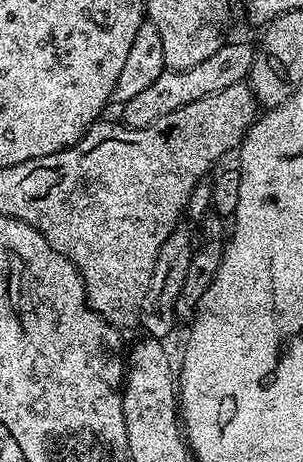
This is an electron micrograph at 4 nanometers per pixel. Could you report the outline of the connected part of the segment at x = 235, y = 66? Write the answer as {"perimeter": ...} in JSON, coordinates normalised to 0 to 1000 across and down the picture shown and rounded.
{"perimeter":[[[756,89],[723,106],[723,115],[683,123],[683,132],[667,132],[660,141],[627,145],[620,154],[561,154],[551,149],[488,193],[469,193],[452,208],[432,210],[432,219],[419,219],[406,227],[406,240],[413,240],[409,273],[472,279],[485,271],[512,271],[512,262],[525,262],[525,253],[551,253],[551,245],[578,245],[578,236],[604,236],[604,227],[630,227],[630,219],[657,219],[657,210],[723,201],[723,193],[749,193],[749,184],[776,184],[818,173],[822,152],[835,145],[838,117],[842,110],[832,100],[818,102],[809,93]]]}

